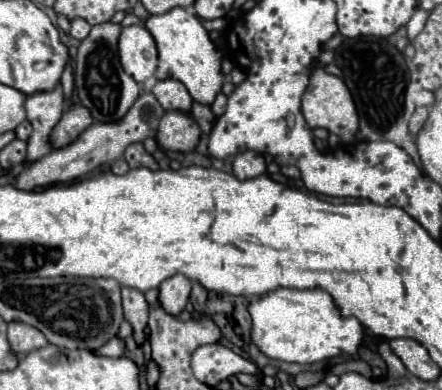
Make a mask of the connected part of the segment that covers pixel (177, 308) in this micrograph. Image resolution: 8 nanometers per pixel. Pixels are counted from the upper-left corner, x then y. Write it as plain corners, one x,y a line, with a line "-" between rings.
173,275
159,285
159,303
171,315
179,315
189,299
191,293
191,279
183,275

